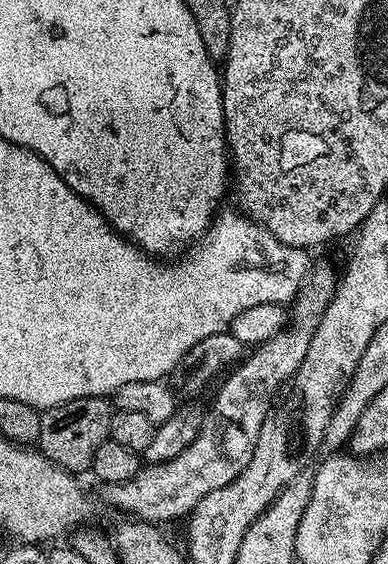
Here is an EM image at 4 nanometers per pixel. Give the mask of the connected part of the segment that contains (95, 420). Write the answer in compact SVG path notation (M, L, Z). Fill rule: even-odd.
M107 397L79 398L43 411L40 415L42 420L42 432L38 443L40 453L72 474L79 475L80 470L91 471L94 452L98 452L98 444L109 441L108 429L113 413L113 403Z

